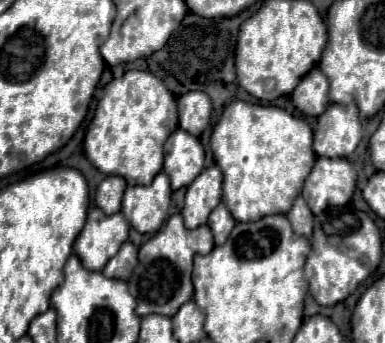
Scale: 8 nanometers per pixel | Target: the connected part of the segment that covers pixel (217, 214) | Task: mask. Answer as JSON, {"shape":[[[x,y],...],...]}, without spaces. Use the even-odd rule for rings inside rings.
{"shape":[[[218,204],[218,208],[214,208],[214,212],[210,214],[210,220],[208,220],[208,226],[210,226],[212,234],[214,234],[214,242],[224,244],[228,234],[232,232],[234,224],[236,224],[236,220],[228,212],[228,208],[224,204]]]}

